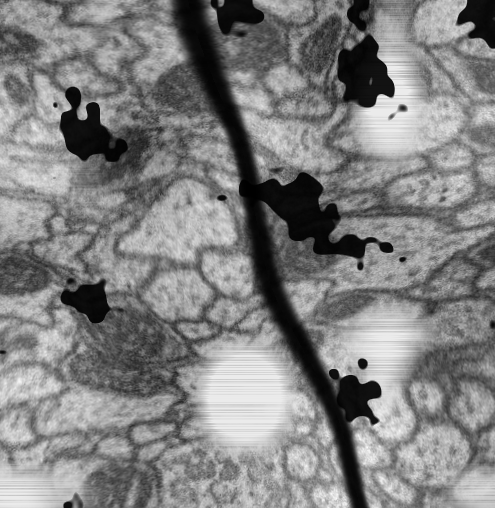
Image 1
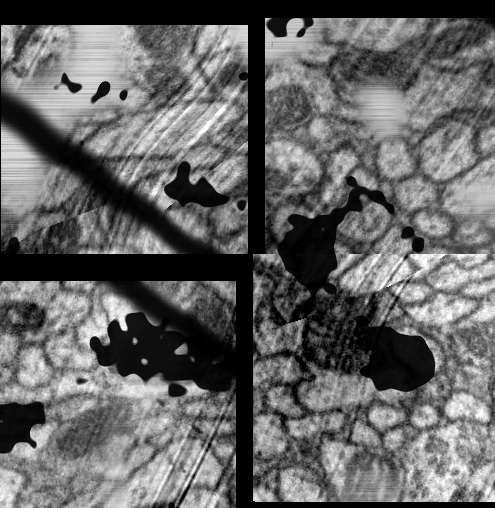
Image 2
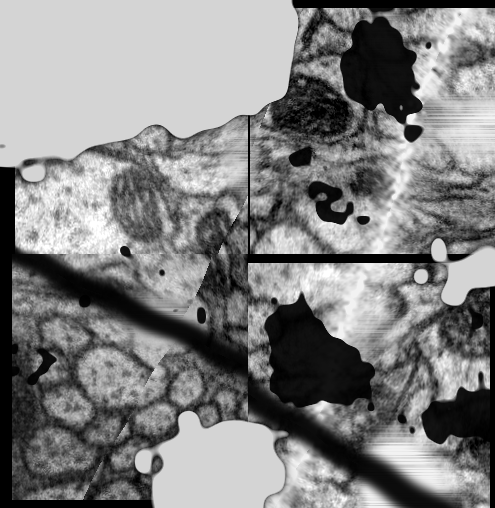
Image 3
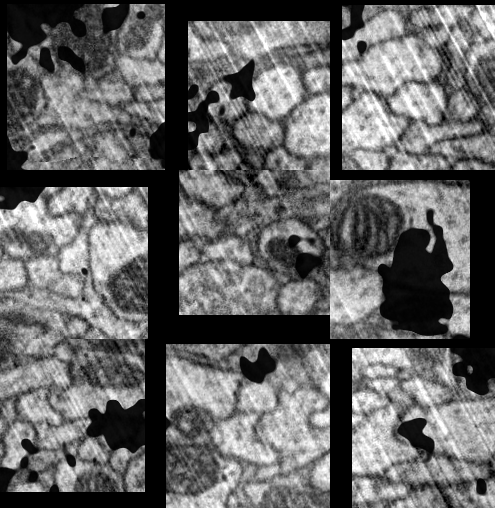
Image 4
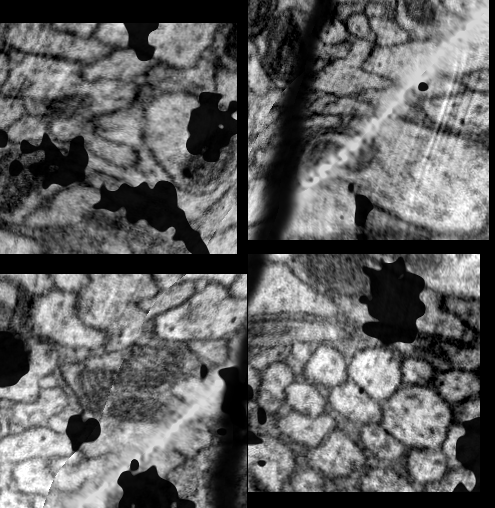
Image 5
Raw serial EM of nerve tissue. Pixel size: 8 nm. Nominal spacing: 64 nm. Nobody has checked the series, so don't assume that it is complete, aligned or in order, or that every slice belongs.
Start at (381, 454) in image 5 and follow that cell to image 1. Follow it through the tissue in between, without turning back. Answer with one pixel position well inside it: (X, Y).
(396, 488)

